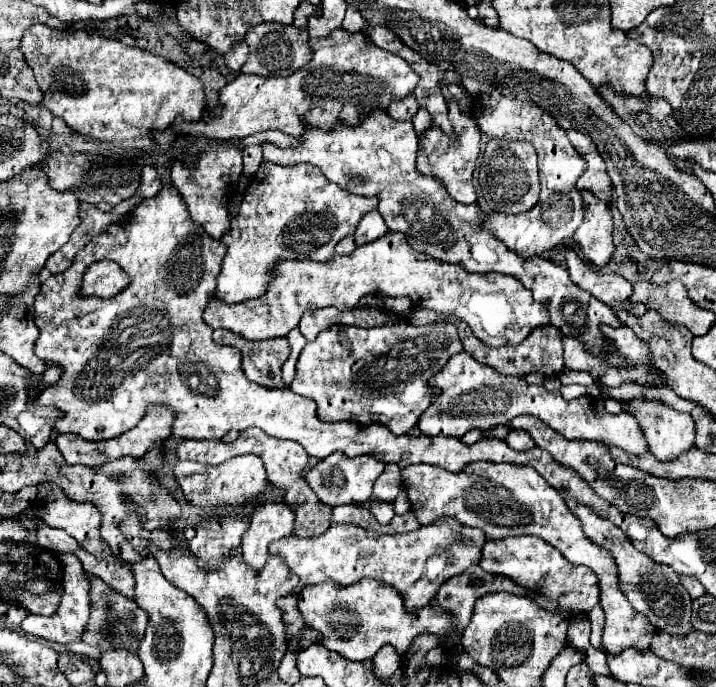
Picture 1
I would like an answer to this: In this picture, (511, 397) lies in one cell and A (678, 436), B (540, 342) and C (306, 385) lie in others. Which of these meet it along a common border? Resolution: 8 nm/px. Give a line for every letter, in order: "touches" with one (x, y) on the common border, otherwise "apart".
A: touches (642, 430)
B: touches (490, 366)
C: touches (436, 387)

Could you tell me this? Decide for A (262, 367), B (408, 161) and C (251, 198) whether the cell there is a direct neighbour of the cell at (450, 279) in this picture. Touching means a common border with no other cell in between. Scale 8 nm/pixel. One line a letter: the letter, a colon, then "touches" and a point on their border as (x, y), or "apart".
A: touches (248, 339)
B: touches (496, 272)
C: touches (269, 278)

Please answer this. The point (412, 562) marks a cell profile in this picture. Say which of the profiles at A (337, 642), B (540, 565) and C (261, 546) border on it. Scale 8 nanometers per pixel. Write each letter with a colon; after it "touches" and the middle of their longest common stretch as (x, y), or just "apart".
A: touches (378, 582)
B: touches (480, 551)
C: touches (275, 540)

